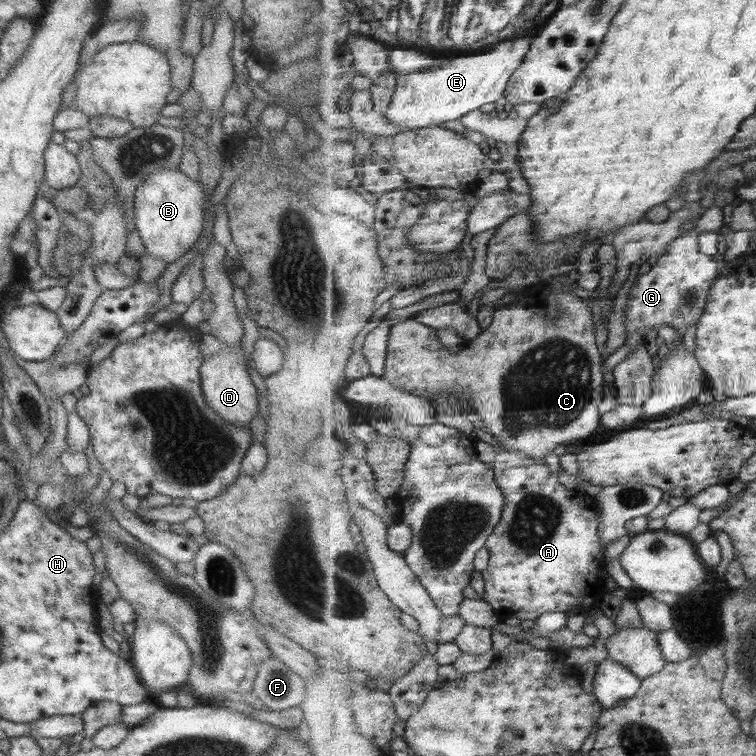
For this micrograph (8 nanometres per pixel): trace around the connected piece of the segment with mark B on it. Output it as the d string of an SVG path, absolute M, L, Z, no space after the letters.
M164 168L150 172L134 190L134 229L141 239L146 254L169 263L183 255L198 240L203 229L204 192L199 181L194 181L181 169Z

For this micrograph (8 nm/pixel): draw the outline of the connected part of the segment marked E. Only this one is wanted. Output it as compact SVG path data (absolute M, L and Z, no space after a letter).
M538 31L527 33L501 42L487 52L442 61L439 66L427 72L397 72L397 89L385 115L388 123L391 127L401 126L404 130L438 126L452 120L461 120L465 114L480 110L484 104L503 98L513 74L523 64L537 34Z

